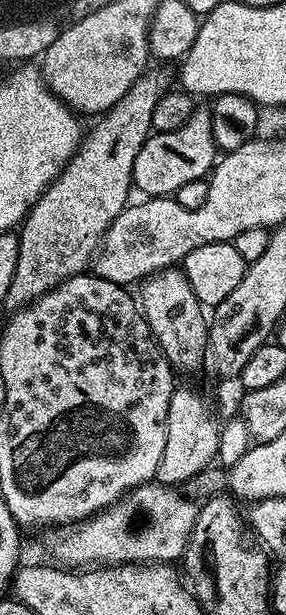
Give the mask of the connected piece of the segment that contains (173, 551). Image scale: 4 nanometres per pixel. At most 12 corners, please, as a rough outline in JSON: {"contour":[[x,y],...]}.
{"contour":[[139,485],[54,530],[65,569],[180,560],[198,504]]}

